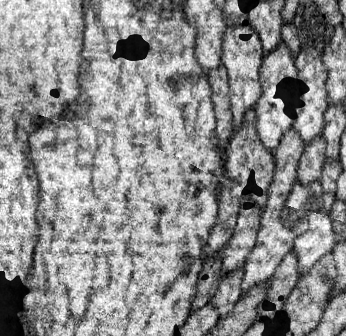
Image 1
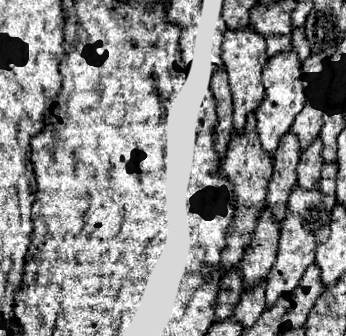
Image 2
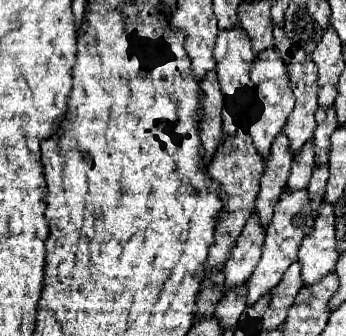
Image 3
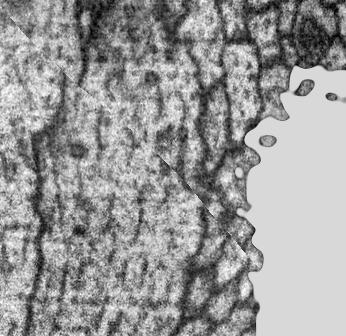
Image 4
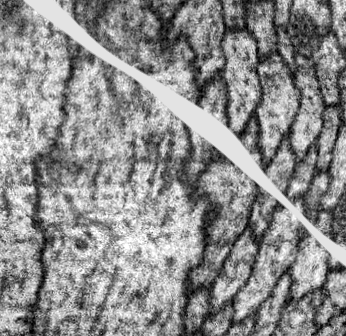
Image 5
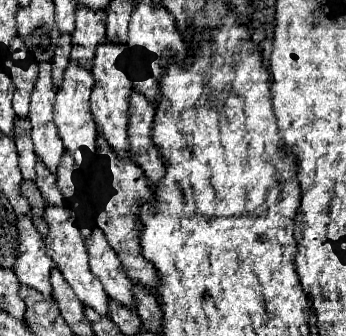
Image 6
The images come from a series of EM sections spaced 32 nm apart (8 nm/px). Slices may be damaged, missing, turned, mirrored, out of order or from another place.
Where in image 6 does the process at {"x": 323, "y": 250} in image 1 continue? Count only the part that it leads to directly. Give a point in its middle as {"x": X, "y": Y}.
{"x": 34, "y": 266}

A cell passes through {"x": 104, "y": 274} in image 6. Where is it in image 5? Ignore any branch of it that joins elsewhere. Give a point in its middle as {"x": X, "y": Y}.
{"x": 237, "y": 269}

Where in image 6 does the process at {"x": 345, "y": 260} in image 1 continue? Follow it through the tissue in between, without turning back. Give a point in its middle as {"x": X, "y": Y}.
{"x": 3, "y": 286}

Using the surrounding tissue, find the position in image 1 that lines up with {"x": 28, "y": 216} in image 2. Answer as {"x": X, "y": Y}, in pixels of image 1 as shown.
{"x": 33, "y": 216}

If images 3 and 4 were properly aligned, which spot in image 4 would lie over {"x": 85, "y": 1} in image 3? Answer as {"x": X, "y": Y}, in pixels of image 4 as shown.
{"x": 92, "y": 8}

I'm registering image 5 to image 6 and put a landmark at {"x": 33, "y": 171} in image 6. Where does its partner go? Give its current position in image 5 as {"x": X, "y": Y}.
{"x": 317, "y": 165}

